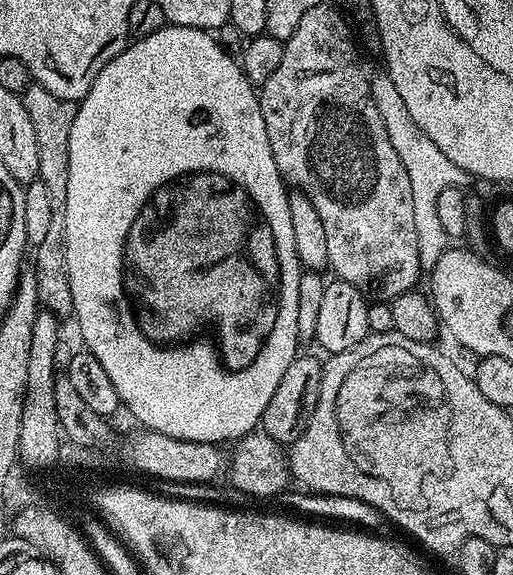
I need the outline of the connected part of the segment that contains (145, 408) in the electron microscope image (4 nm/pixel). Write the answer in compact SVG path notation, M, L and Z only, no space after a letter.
M166 23L155 35L136 38L125 46L123 52L115 55L99 71L95 83L89 88L89 94L77 106L75 123L71 123L71 147L69 148L69 174L67 175L67 203L65 204L65 250L67 251L67 275L71 283L71 299L73 300L72 316L77 317L77 325L81 328L81 337L85 340L84 348L99 359L99 364L107 370L115 391L119 391L122 406L138 421L145 425L146 430L163 435L171 435L175 439L188 441L212 441L214 443L236 442L248 433L254 432L261 424L263 411L267 411L267 403L271 403L271 395L275 395L275 387L279 387L279 379L283 379L287 367L291 367L293 358L298 356L299 338L297 336L297 320L299 319L299 278L303 272L301 261L295 251L295 231L291 231L291 211L289 210L289 193L287 182L281 176L279 167L271 155L271 143L267 139L267 127L263 123L261 102L258 90L249 81L234 54L228 53L217 42L212 32L195 27L170 25Z

